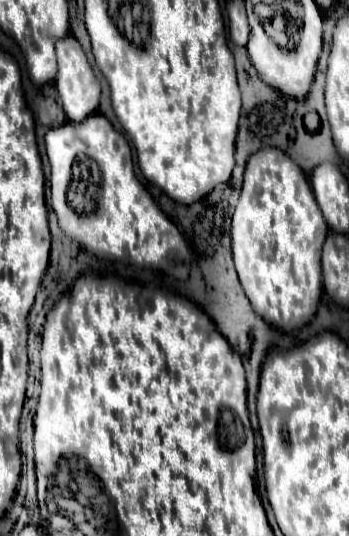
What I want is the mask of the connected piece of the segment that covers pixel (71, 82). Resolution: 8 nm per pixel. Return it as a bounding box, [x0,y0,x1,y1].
[56,34,100,122]

